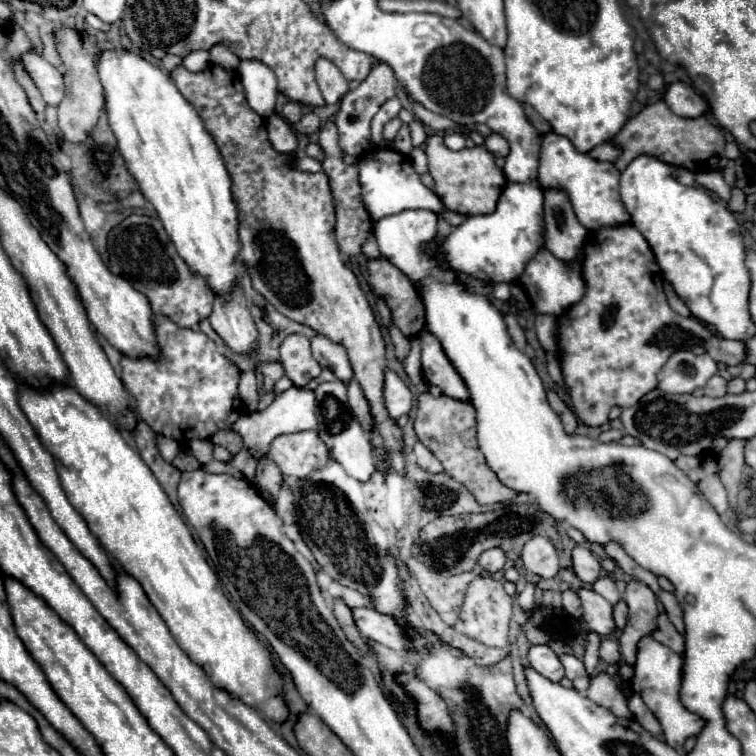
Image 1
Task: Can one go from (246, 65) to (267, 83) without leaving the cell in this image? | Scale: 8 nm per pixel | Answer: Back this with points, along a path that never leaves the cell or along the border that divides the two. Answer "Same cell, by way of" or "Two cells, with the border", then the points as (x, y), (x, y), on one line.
Same cell, by way of (268, 79)

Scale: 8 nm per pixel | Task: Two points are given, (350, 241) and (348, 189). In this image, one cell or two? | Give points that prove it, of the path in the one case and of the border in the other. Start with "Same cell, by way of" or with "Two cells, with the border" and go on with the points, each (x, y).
Same cell, by way of (341, 241)

